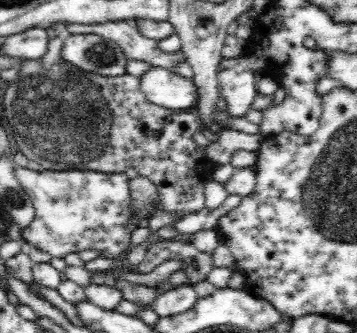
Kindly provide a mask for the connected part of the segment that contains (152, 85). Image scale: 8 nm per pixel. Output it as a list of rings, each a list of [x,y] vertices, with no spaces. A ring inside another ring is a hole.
[[[153,65],[139,79],[143,93],[155,105],[178,111],[190,111],[198,101],[198,87],[191,78],[163,67]]]

